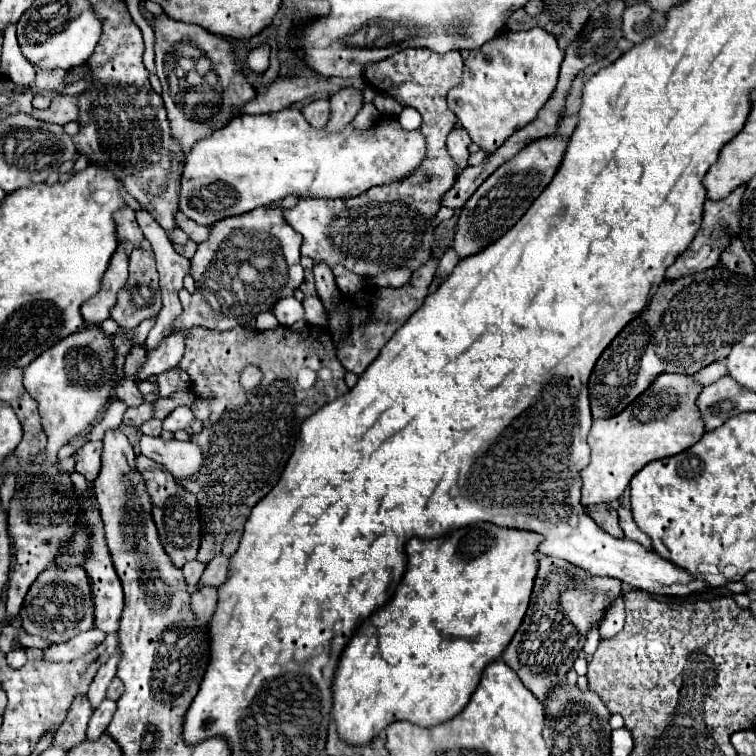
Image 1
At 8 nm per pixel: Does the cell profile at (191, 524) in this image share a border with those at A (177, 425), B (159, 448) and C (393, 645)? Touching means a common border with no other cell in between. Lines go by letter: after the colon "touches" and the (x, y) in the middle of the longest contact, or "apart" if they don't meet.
A: apart
B: touches (161, 465)
C: apart

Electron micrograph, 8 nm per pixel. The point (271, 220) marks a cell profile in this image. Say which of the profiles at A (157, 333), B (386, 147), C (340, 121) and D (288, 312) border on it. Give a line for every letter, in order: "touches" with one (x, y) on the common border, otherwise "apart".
A: touches (180, 312)
B: touches (237, 215)
C: apart
D: touches (279, 300)

